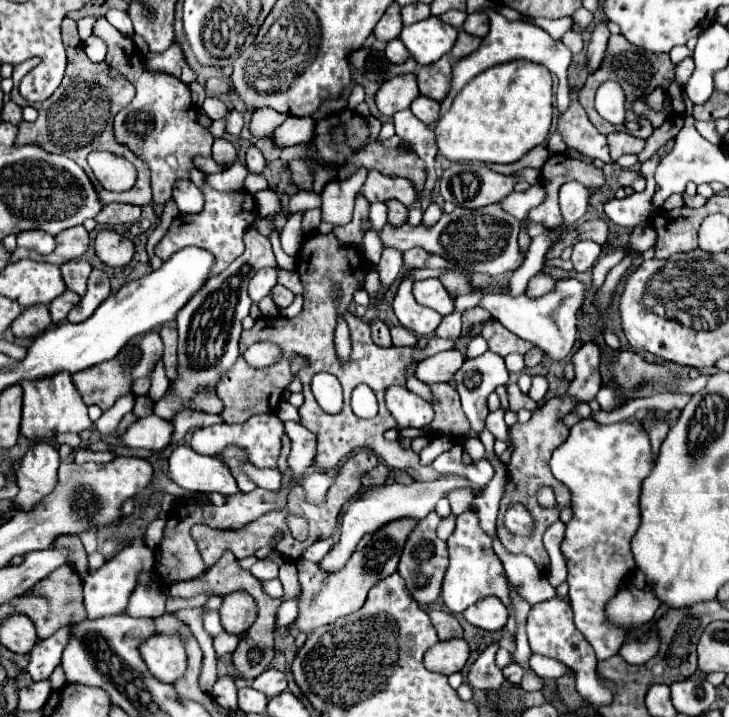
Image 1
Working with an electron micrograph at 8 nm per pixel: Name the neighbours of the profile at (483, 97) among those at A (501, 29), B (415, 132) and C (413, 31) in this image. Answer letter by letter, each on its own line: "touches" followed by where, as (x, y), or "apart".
A: touches (503, 63)
B: touches (436, 144)
C: apart

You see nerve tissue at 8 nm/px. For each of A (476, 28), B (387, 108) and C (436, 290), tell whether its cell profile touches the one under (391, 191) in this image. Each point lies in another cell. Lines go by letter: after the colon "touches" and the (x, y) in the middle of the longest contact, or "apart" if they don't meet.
A: apart
B: apart
C: apart

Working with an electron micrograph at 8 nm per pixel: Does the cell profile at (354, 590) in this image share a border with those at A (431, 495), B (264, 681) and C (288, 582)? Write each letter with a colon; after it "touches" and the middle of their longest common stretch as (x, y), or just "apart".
A: touches (396, 519)
B: apart
C: touches (298, 579)

